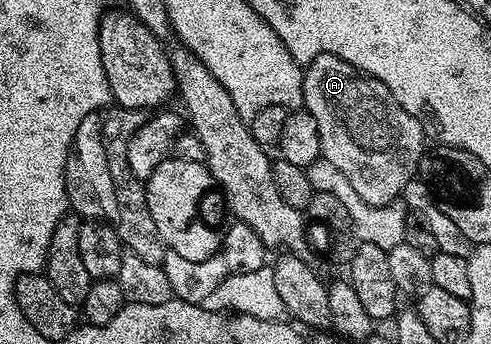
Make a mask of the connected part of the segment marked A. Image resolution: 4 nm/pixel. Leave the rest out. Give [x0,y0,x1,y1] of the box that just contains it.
[303,55,425,205]

